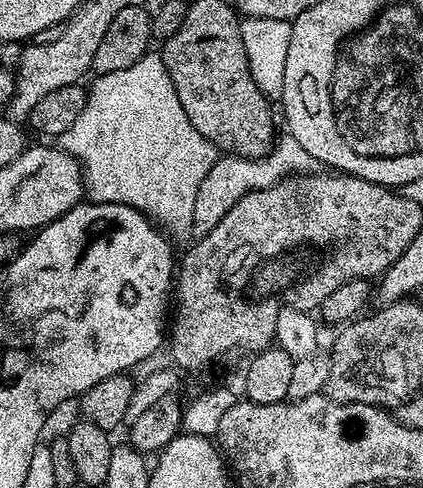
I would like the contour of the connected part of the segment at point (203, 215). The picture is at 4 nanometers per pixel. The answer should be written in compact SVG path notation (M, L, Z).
M289 133L279 134L269 152L258 158L225 154L214 161L212 170L204 175L203 182L196 189L195 210L192 211L191 236L200 238L212 231L220 219L236 205L244 195L253 190L264 190L288 176L317 175L323 172L324 166L313 158L296 137Z

